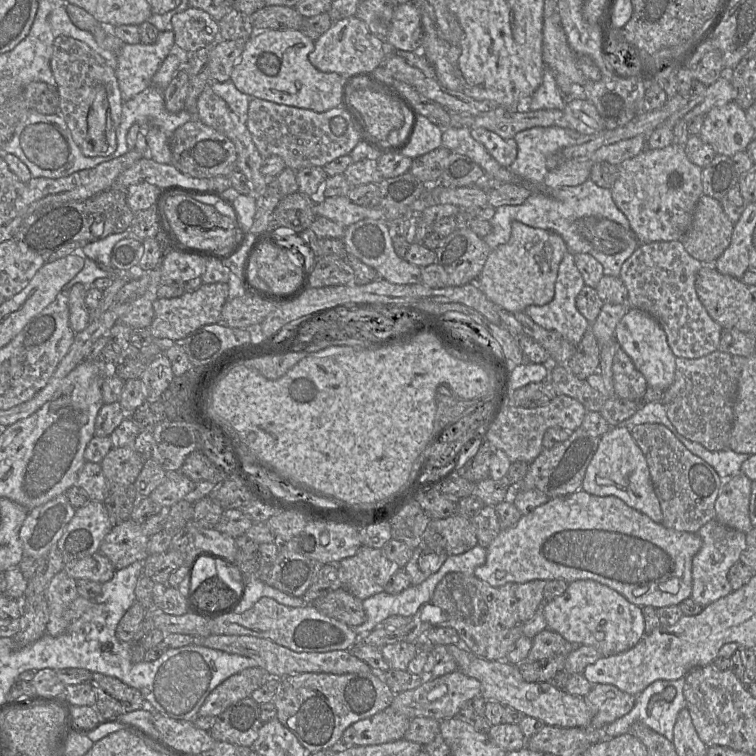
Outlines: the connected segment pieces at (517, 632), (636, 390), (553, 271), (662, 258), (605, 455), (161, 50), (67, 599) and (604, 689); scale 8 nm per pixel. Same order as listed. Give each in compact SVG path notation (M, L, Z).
M448 573L436 585L430 601L421 606L407 625L397 629L376 627L359 637L359 641L377 648L398 642L417 643L432 629L451 627L459 634L460 644L474 655L487 660L505 660L512 645L523 635L526 622L543 606L546 583L546 580L531 580L492 587L474 575Z
M621 347L614 354L612 371L617 397L627 400L641 399L648 387L647 382Z
M513 221L507 243L491 250L478 287L494 304L510 313L524 312L530 305L543 306L552 301L559 264L567 252L563 238L551 230L533 228Z
M675 240L641 244L621 267L620 278L627 288L631 306L648 313L659 322L675 357L696 359L718 350L723 328L710 317L695 290L696 275L703 265L688 254L680 240Z
M611 427L600 437L598 448L587 467L581 489L595 496L615 496L629 507L647 515L654 522L662 523L662 511L647 461L630 431L625 427Z
M173 31L159 32L156 42L150 45L122 44L117 55L115 75L123 102L151 85L154 74L173 50Z
M60 571L51 579L46 589L48 622L45 634L56 637L68 629L70 622L65 619L65 609L79 596L76 582L77 580L64 571Z
M594 684L584 698L593 714L590 728L599 730L629 713L636 702L636 696L611 684Z

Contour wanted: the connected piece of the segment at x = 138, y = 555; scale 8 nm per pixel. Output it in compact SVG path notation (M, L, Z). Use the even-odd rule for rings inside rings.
M127 519L114 524L103 539L99 552L109 559L115 570L120 570L148 557L149 538L142 523Z

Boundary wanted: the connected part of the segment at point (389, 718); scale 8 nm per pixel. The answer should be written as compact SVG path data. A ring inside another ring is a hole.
M388 707L346 728L341 738L341 745L347 747L368 746L402 739L410 721L406 716L396 713Z

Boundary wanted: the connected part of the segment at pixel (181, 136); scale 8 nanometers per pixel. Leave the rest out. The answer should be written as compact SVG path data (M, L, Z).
M192 119L177 128L169 138L171 164L182 174L193 178L229 176L236 169L237 152L225 135L198 119Z

